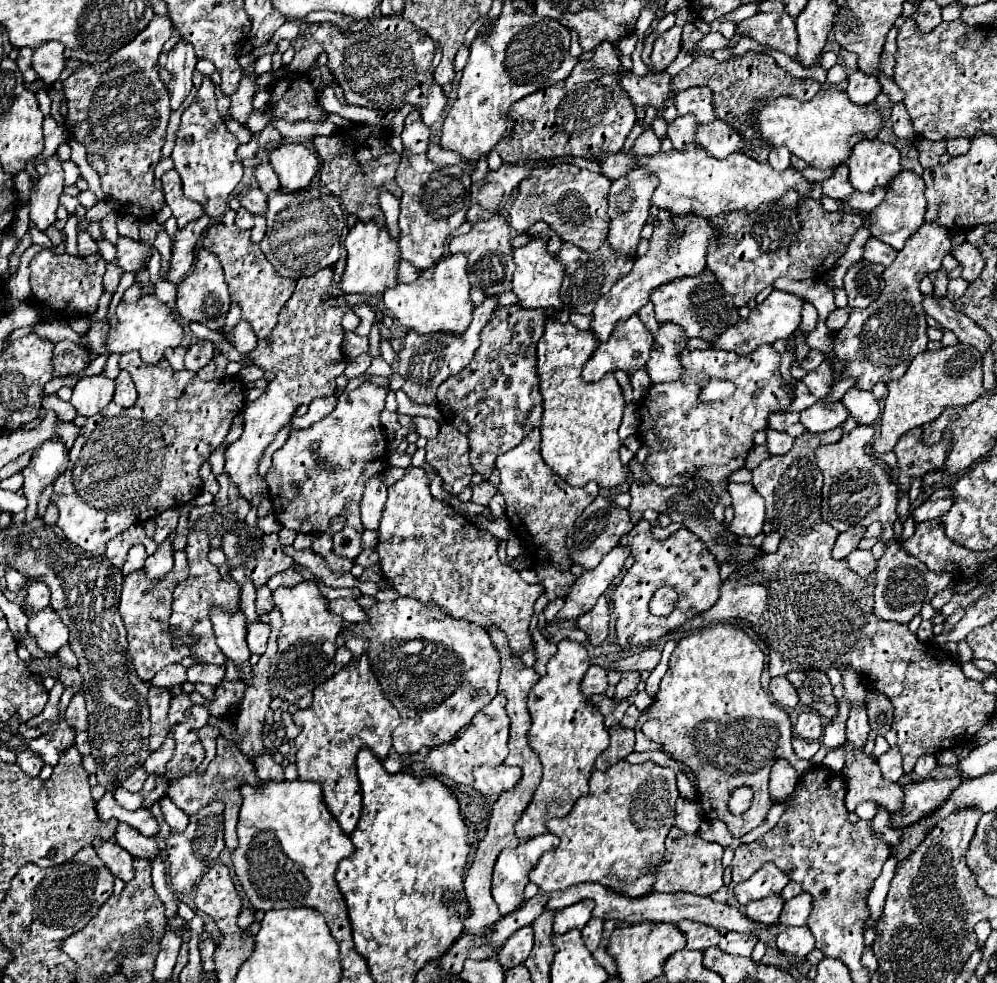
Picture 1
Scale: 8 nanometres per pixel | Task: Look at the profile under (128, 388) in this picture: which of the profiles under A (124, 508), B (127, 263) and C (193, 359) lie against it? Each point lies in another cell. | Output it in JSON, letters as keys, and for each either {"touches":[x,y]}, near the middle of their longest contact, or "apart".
{"A":{"touches":[134,387]},"B":"apart","C":"apart"}

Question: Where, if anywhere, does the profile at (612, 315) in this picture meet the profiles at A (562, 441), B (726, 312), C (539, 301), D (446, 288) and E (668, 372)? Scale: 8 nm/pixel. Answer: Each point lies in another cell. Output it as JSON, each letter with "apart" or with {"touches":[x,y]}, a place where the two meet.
{"A":{"touches":[595,335]},"B":{"touches":[673,279]},"C":"apart","D":"apart","E":"apart"}

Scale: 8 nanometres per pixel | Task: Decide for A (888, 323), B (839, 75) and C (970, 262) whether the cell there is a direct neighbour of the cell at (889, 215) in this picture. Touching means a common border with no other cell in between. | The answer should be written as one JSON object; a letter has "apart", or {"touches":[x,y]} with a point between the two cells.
{"A":{"touches":[910,236]},"B":"apart","C":"apart"}

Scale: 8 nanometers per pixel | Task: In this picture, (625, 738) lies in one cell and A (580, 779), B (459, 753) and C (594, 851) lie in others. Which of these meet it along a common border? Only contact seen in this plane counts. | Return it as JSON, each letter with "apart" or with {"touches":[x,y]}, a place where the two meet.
{"A":{"touches":[604,750]},"B":"apart","C":{"touches":[609,767]}}

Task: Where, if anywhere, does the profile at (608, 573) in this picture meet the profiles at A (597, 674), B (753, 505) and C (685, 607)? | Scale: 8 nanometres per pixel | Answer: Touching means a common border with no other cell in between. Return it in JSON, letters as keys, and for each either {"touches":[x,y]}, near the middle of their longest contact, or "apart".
{"A":"apart","B":"apart","C":{"touches":[626,546]}}

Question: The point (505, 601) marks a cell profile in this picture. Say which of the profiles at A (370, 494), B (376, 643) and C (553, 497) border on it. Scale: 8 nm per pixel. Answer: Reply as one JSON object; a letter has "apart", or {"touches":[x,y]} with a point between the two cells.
{"A":{"touches":[383,509]},"B":{"touches":[444,611]},"C":{"touches":[543,586]}}

